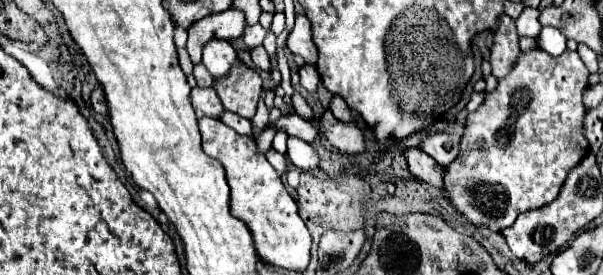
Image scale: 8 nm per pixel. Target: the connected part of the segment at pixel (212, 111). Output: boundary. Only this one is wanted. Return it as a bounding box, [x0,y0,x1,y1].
[192,88,224,118]

